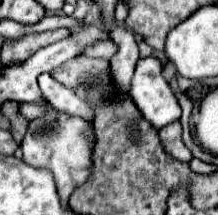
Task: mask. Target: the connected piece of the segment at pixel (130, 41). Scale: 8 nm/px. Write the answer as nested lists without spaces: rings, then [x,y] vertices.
[[[106,27],[110,31],[112,41],[118,45],[118,53],[110,59],[110,73],[112,79],[118,87],[118,91],[128,93],[130,91],[130,79],[134,75],[134,67],[140,59],[140,51],[138,51],[138,43],[134,39],[134,35],[122,27]]]

